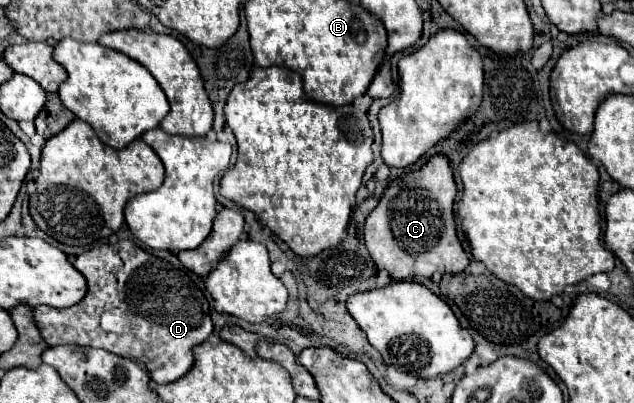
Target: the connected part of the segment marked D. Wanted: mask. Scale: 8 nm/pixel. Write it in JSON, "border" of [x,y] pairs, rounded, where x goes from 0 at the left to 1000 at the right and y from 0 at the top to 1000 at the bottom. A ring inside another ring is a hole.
{"border":[[[185,598],[181,608],[185,613],[150,613],[115,648],[115,663],[137,692],[137,732],[106,767],[87,767],[74,757],[55,762],[52,792],[58,801],[58,816],[74,856],[118,851],[137,861],[159,861],[181,881],[232,906],[229,916],[238,926],[238,940],[244,950],[273,950],[301,921],[304,861],[326,846],[326,836],[336,821],[330,752],[317,717],[308,702],[301,702],[301,692],[285,687],[282,667],[276,667],[270,653],[235,633],[210,598]]]}

